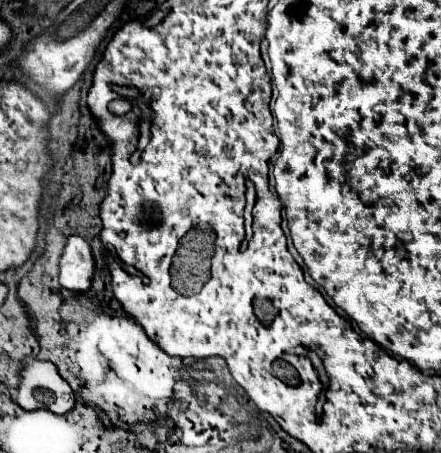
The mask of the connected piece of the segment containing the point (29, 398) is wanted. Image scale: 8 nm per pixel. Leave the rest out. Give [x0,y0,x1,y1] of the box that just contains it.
[17,359,75,415]

